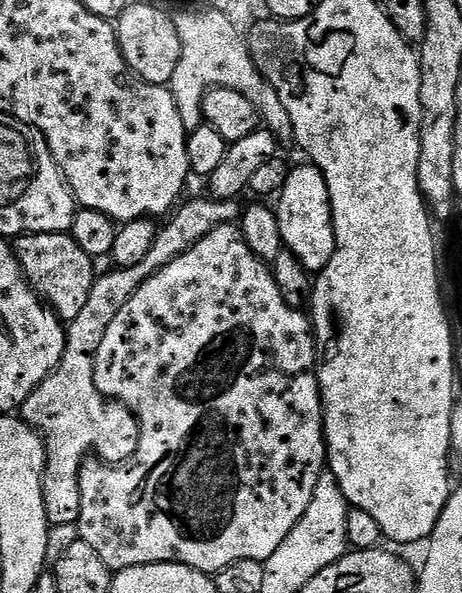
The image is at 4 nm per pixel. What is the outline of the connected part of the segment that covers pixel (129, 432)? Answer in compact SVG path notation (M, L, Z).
M205 195L197 201L186 201L171 214L172 222L159 230L155 245L142 263L134 263L134 267L125 269L116 267L113 273L101 272L97 276L90 299L86 299L86 307L82 307L73 321L67 322L64 350L58 367L54 367L51 375L24 400L18 410L19 416L44 439L46 463L42 495L49 526L75 526L79 522L82 515L80 468L89 460L91 453L88 452L95 447L96 441L120 441L121 462L130 460L134 451L138 451L140 420L136 414L131 413L121 401L109 401L102 391L98 391L98 387L94 387L94 359L98 355L98 347L102 347L106 327L110 327L114 315L122 311L141 283L153 277L167 261L185 253L190 245L214 231L214 227L240 220L242 205L239 200L217 201Z

